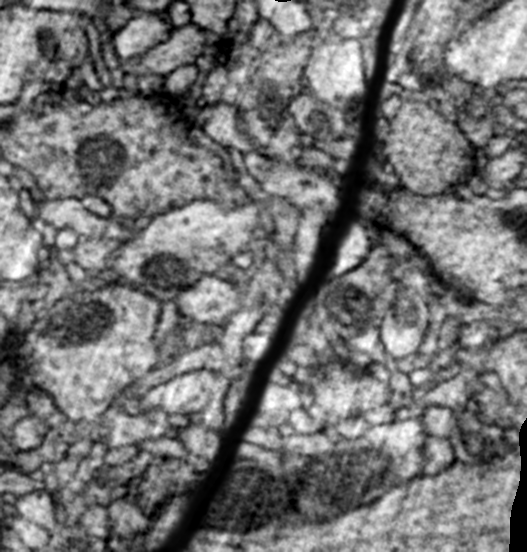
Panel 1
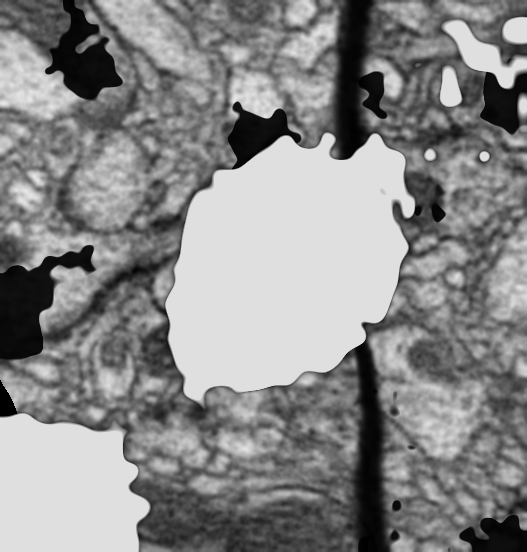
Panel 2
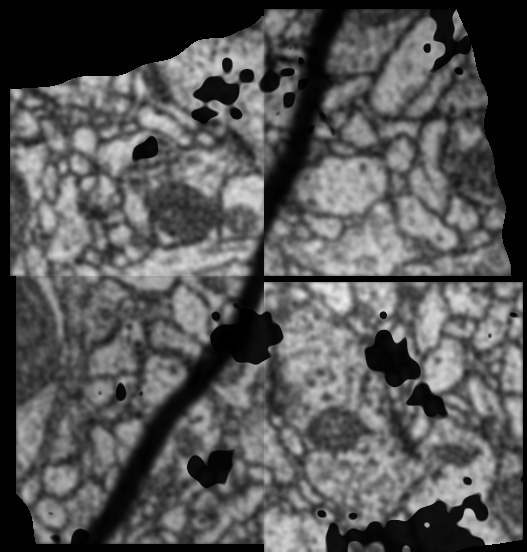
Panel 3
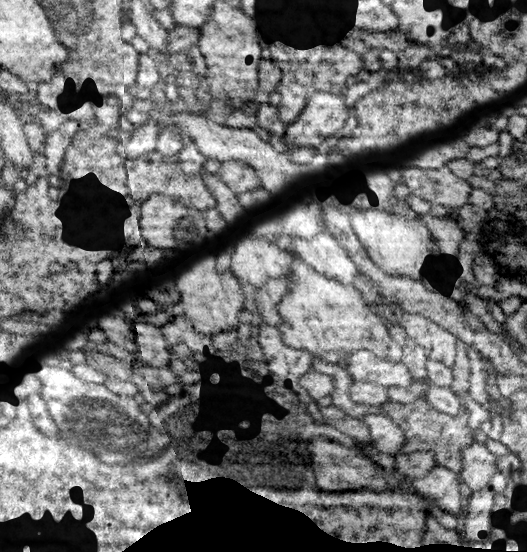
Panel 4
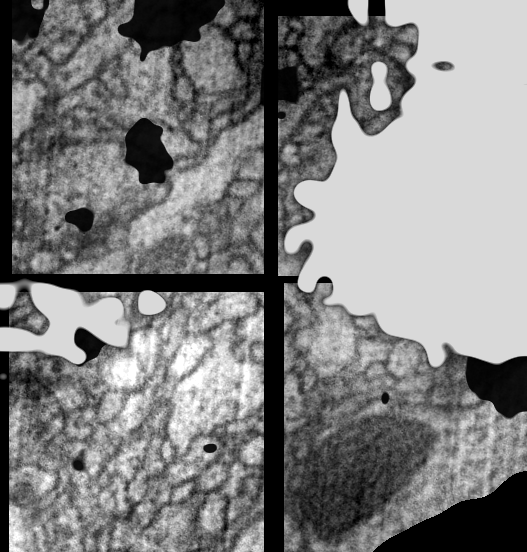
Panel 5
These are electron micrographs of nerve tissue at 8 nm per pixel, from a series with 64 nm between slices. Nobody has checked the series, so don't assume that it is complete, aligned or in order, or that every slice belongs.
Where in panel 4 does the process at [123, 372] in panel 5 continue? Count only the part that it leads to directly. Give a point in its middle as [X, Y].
[395, 246]

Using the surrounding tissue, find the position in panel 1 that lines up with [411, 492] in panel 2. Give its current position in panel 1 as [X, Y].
[112, 458]

